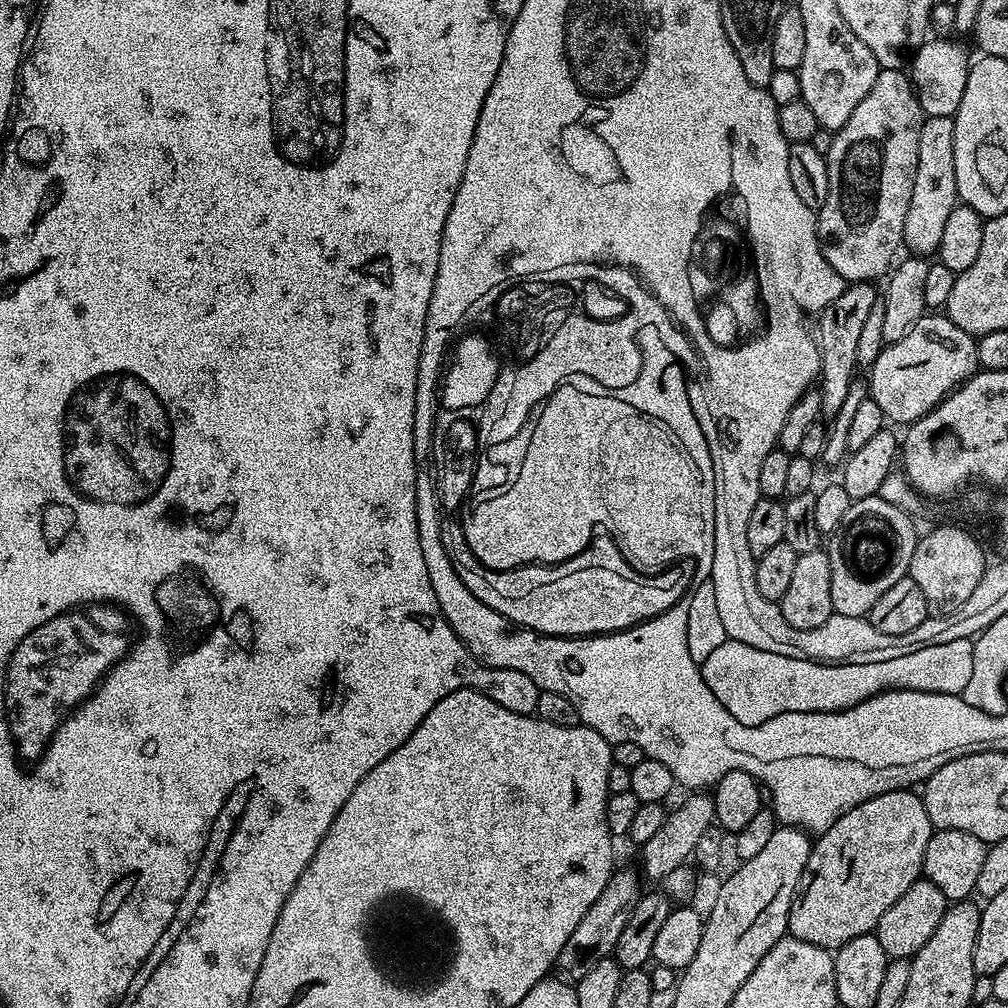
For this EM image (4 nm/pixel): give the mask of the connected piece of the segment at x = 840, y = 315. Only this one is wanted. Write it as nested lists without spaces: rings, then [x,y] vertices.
[[[872,282],[849,283],[844,292],[838,294],[838,298],[834,298],[834,302],[830,302],[824,307],[823,312],[819,313],[820,374],[818,377],[818,391],[822,398],[822,413],[825,417],[834,417],[838,414],[838,410],[842,410],[842,402],[846,402],[846,394],[850,394],[850,386],[853,380],[857,379],[858,337],[862,335],[862,325],[866,322],[866,318],[870,318],[870,310],[874,307],[876,299],[878,299],[878,288],[876,287],[877,285]]]

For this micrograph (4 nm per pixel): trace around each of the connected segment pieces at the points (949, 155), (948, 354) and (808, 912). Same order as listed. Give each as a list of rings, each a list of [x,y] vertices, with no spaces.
[[[925,116],[918,137],[918,170],[914,170],[914,190],[910,194],[910,206],[906,206],[906,226],[902,226],[903,247],[911,255],[928,258],[939,253],[942,234],[950,218],[950,210],[958,203],[958,182],[954,178],[954,119],[951,116]]]
[[[926,314],[898,342],[885,344],[870,366],[872,377],[866,383],[871,398],[878,404],[885,421],[901,426],[913,424],[934,406],[938,406],[955,388],[976,375],[977,337],[954,326],[944,314]]]
[[[908,790],[878,794],[858,806],[854,806],[854,810],[842,814],[842,818],[838,818],[838,822],[834,822],[834,826],[830,826],[826,831],[819,833],[819,835],[815,837],[812,853],[806,862],[806,870],[800,876],[796,893],[792,899],[792,905],[788,911],[787,935],[798,938],[802,942],[810,942],[814,946],[829,950],[840,948],[846,942],[850,942],[850,938],[869,935],[869,933],[875,929],[876,923],[882,918],[882,914],[886,914],[886,910],[890,910],[890,906],[894,906],[894,902],[898,902],[898,898],[902,898],[902,894],[906,894],[906,890],[910,890],[910,886],[916,880],[921,879],[924,870],[926,842],[930,842],[933,831],[934,829],[930,818],[926,814],[926,806],[924,805],[923,799],[915,797],[914,794]]]

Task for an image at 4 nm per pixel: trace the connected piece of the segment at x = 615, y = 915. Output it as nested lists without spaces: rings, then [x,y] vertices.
[[[628,868],[622,869],[621,872],[620,869],[613,871],[610,882],[606,882],[606,890],[602,890],[594,906],[586,910],[582,922],[578,922],[578,930],[574,930],[566,946],[562,946],[562,954],[558,954],[554,969],[559,979],[565,982],[581,980],[597,962],[609,959],[615,953],[622,929],[626,927],[626,922],[642,895],[642,887],[640,888],[642,876],[639,871],[636,872],[631,872]]]

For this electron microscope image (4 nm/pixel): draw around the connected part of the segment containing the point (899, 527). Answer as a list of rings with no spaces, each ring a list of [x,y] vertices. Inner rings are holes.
[[[878,494],[852,501],[838,530],[831,533],[829,540],[832,541],[826,544],[830,558],[830,602],[835,615],[867,617],[874,602],[878,602],[894,582],[908,576],[918,539],[912,520],[903,508],[890,506],[890,502]]]

